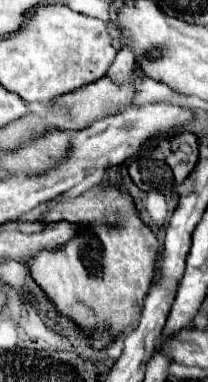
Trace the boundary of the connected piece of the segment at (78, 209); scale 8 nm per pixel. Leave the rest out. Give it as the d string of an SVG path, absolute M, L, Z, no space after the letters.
M98 183L84 193L76 197L62 195L52 201L40 221L52 223L52 221L68 221L78 225L78 233L62 247L54 251L38 251L38 255L32 255L28 259L28 269L32 279L46 291L50 301L62 311L66 317L76 321L86 333L92 335L92 345L102 349L108 345L112 337L118 337L142 311L144 297L154 281L154 263L156 255L160 251L160 243L152 229L142 223L138 217L138 209L134 205L134 199L128 191L114 183Z

